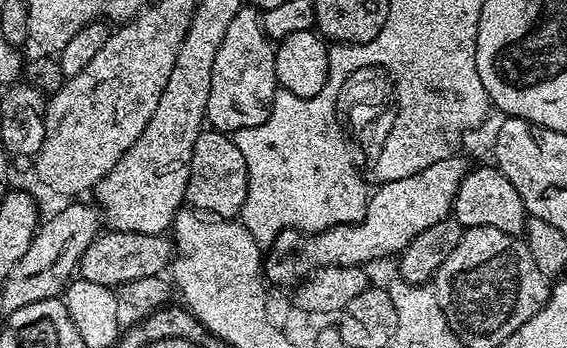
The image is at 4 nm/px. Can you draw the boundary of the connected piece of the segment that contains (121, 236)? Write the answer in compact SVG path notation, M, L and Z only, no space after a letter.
M108 231L97 234L89 244L80 249L81 261L77 264L76 273L80 279L110 286L126 286L135 279L162 275L170 267L171 244L164 235L148 236L142 232Z

